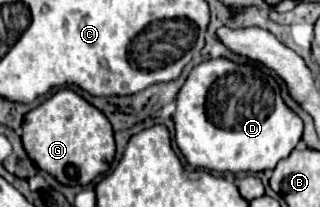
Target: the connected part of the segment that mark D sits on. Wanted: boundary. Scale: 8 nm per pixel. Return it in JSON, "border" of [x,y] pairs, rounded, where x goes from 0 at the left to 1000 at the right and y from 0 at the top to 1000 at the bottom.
{"border":[[[672,280],[609,319],[553,454],[547,686],[603,812],[822,831],[897,763],[947,657],[947,580],[884,493],[872,396],[809,319]]]}

